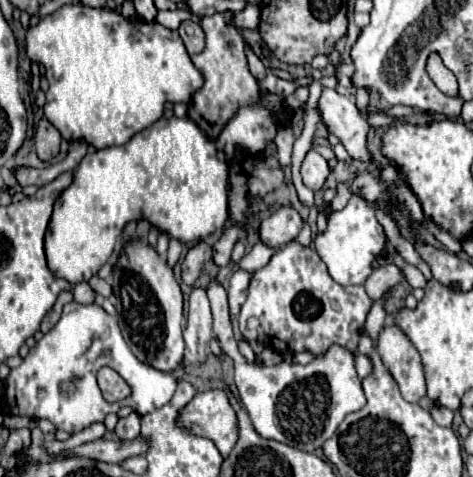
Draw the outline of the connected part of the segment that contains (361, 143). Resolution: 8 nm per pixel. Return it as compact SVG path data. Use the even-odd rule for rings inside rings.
M322 88L320 112L322 122L328 126L328 132L340 138L348 154L358 160L368 160L366 134L370 126L366 118L360 116L356 104L340 96L334 88Z

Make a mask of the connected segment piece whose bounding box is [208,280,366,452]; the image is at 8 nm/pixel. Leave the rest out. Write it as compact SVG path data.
M210 280L208 298L212 304L213 328L222 350L234 360L236 366L236 386L240 400L250 414L250 420L256 432L262 438L270 438L292 448L314 452L318 450L332 434L346 414L360 410L366 404L360 378L354 368L354 354L342 346L330 346L330 350L314 358L310 364L276 364L276 366L258 366L246 364L238 352L238 342L234 340L231 317L228 314L226 290L220 282Z

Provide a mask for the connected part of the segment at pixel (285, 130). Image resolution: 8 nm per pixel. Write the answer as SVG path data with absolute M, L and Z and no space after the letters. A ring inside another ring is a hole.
M280 126L276 138L276 158L278 158L278 166L284 170L290 164L290 156L292 156L292 144L294 144L294 134L290 130L290 126Z

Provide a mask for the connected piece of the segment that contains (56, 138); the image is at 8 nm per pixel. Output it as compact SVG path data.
M46 118L38 122L36 134L34 134L34 146L42 162L50 162L60 152L60 132Z

